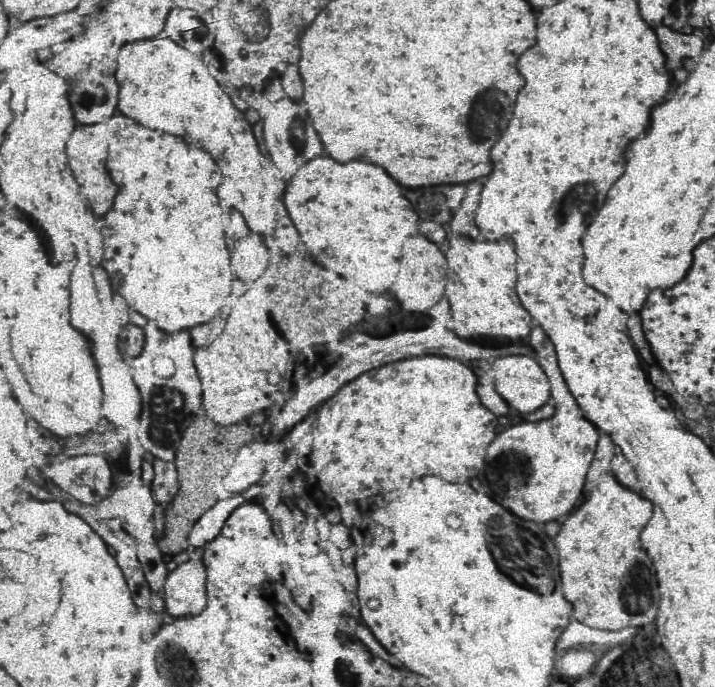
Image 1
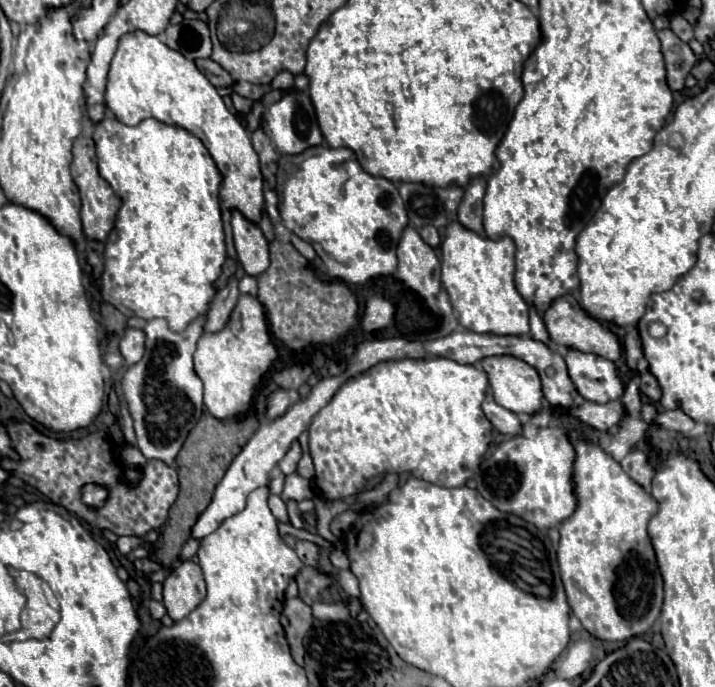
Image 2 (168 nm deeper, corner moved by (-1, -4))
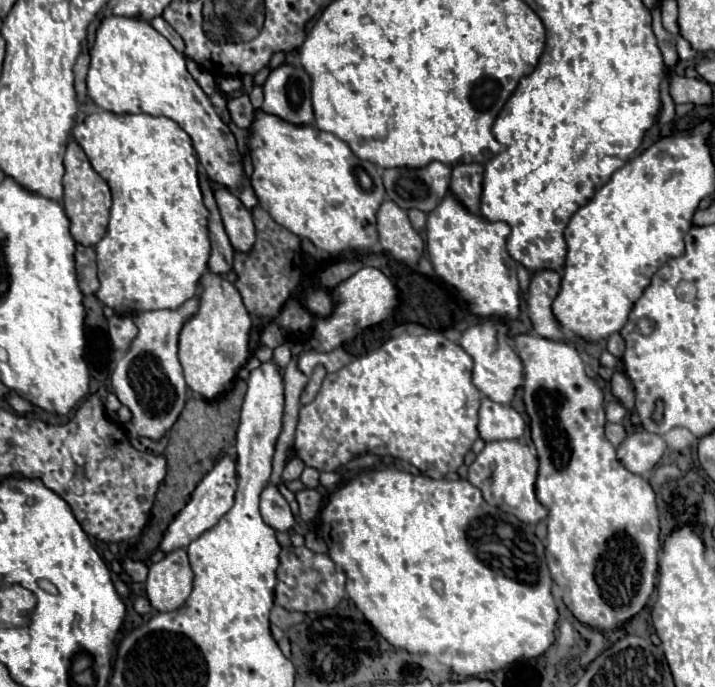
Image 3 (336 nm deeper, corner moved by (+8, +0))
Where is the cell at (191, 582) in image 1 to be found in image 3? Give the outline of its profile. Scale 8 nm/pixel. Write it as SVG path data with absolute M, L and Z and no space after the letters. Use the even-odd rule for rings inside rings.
M184 549L168 553L162 561L150 567L146 579L146 595L152 607L160 613L176 611L184 605L192 591L194 573Z

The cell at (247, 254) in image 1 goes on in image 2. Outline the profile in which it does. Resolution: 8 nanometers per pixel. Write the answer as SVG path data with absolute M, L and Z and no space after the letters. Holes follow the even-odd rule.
M233 209L233 241L235 241L235 251L239 257L239 263L243 265L247 275L259 275L269 267L269 243L253 221L243 217L237 209Z

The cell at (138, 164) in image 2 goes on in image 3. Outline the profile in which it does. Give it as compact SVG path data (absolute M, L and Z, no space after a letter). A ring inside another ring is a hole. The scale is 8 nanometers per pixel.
M96 111L88 115L80 125L74 127L74 137L88 155L94 171L110 185L112 191L112 209L110 209L110 225L102 241L96 245L96 261L98 261L98 281L100 289L96 297L114 311L130 313L130 311L150 311L150 309L178 309L184 301L196 295L196 287L200 277L208 273L208 259L210 259L210 239L208 239L208 209L202 203L202 189L198 179L198 159L192 145L190 135L172 119L168 117L152 117L152 115L114 115L110 111Z

